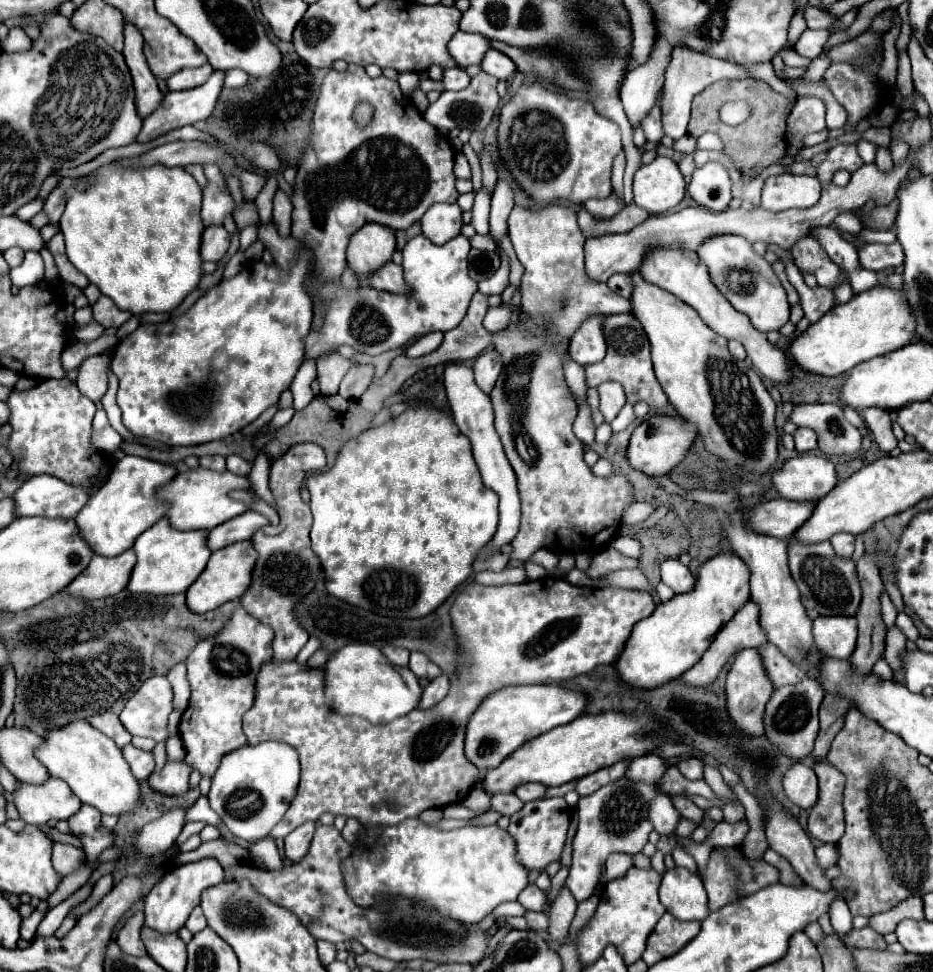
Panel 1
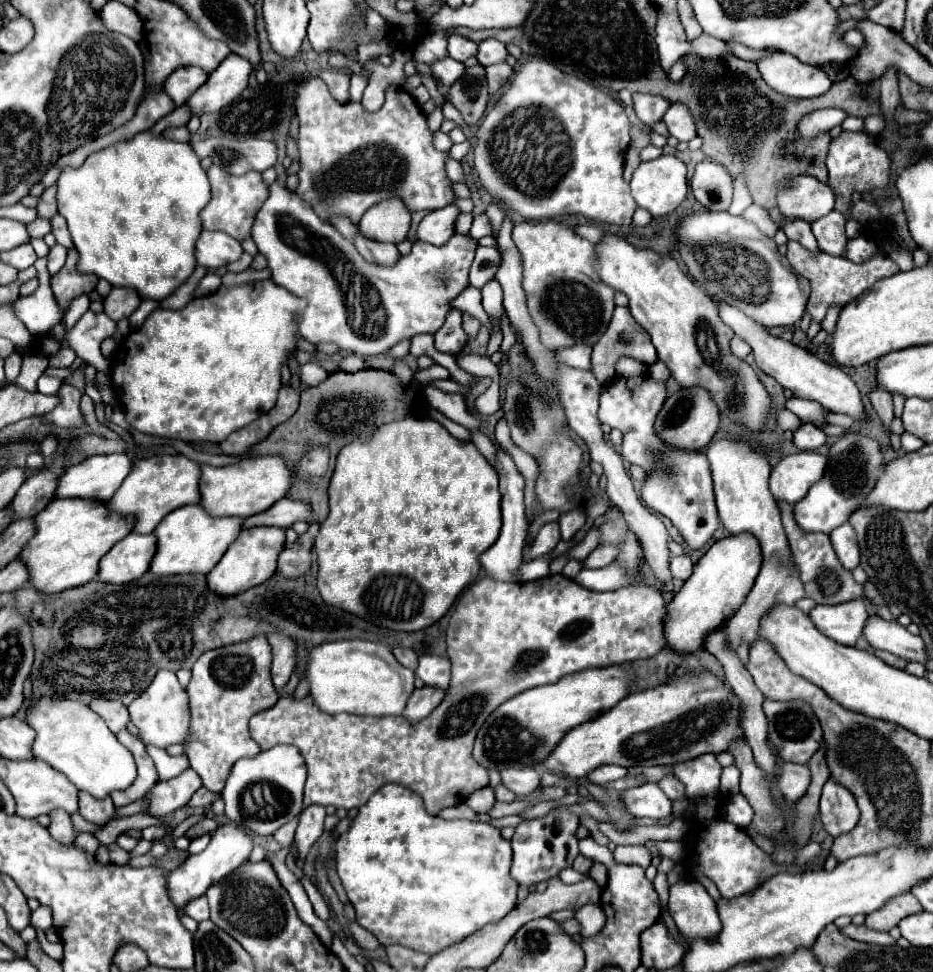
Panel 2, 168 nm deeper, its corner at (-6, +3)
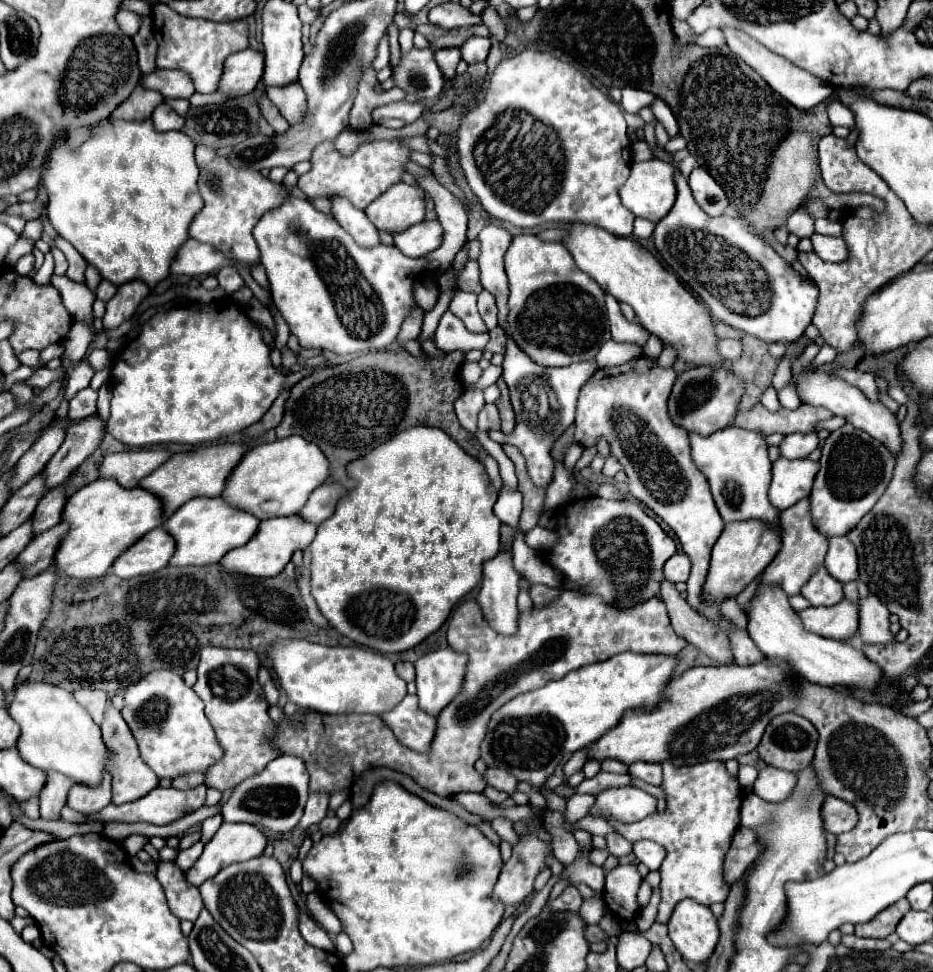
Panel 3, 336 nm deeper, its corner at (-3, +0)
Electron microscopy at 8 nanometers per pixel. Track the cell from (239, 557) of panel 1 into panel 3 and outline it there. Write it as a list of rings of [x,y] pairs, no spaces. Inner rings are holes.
[[[300,515],[264,519],[260,523],[258,531],[254,533],[254,537],[246,545],[228,551],[222,557],[220,565],[224,565],[224,569],[228,573],[246,573],[252,577],[274,577],[276,573],[280,573],[286,567],[286,563],[292,559],[294,551],[304,551],[312,543],[314,535],[316,535],[316,525],[306,521]]]

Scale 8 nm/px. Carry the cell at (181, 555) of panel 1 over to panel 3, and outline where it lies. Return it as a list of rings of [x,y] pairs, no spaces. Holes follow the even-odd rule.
[[[194,497],[168,517],[164,529],[176,539],[176,553],[170,559],[170,565],[212,565],[218,563],[230,549],[242,547],[252,539],[260,519],[244,509],[236,509],[226,503],[228,501],[224,501],[224,497]]]

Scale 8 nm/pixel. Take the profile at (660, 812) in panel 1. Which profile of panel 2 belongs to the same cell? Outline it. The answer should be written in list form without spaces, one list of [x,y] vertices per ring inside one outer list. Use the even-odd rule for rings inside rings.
[[[643,784],[639,788],[629,788],[623,792],[623,804],[625,808],[635,814],[637,818],[667,818],[671,816],[673,802],[659,790],[659,784]]]

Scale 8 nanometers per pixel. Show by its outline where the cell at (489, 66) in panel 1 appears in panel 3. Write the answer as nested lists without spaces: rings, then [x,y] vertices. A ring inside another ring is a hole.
[[[470,37],[458,49],[460,49],[462,59],[466,63],[480,63],[480,61],[486,61],[486,57],[488,57],[490,39],[486,39],[486,37]]]

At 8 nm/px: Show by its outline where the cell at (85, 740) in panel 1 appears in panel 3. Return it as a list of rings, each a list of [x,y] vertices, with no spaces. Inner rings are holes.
[[[22,681],[14,689],[14,699],[8,707],[10,717],[20,725],[18,751],[22,759],[42,771],[58,771],[66,777],[74,777],[78,783],[98,785],[102,771],[106,769],[106,759],[110,751],[106,749],[100,727],[88,717],[66,689],[44,681]]]

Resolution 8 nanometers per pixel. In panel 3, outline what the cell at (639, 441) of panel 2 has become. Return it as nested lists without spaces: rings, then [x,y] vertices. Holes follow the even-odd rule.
[[[638,355],[622,365],[616,367],[604,367],[598,369],[588,383],[580,389],[578,397],[578,409],[576,409],[576,431],[574,439],[582,447],[596,447],[598,439],[604,437],[610,445],[610,453],[620,461],[626,477],[628,477],[628,491],[632,497],[642,501],[646,507],[650,507],[662,521],[666,521],[674,533],[678,535],[678,541],[684,549],[684,553],[692,559],[692,573],[686,581],[688,585],[688,605],[694,607],[702,617],[706,617],[712,623],[720,621],[720,609],[716,601],[704,601],[704,581],[710,567],[710,553],[724,529],[724,521],[712,501],[712,493],[708,489],[706,477],[696,469],[690,457],[690,445],[688,445],[688,431],[680,429],[670,417],[668,417],[668,397],[672,393],[672,385],[676,381],[676,371],[672,367],[660,367],[656,359]]]

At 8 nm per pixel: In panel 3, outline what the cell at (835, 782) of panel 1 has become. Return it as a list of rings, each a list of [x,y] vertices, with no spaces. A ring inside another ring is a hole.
[[[832,795],[826,797],[826,801],[822,805],[822,815],[824,815],[826,831],[834,833],[834,835],[846,833],[846,831],[854,829],[858,823],[856,809],[850,803],[846,803],[838,797],[832,797]]]

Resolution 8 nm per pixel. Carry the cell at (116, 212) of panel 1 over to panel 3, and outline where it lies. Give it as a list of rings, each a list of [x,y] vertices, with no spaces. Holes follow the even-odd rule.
[[[104,119],[90,125],[92,133],[80,147],[70,147],[66,139],[56,141],[48,151],[42,183],[48,193],[44,213],[54,231],[94,265],[102,279],[122,285],[142,279],[150,289],[170,275],[170,263],[180,245],[188,239],[188,225],[202,209],[198,193],[198,167],[194,161],[194,141],[182,131],[154,131],[152,119],[112,121]]]

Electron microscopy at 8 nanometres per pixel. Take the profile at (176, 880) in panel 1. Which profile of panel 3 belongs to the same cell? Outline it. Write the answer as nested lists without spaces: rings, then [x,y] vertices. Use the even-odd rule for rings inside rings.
[[[222,823],[218,833],[204,847],[204,853],[200,855],[196,865],[186,873],[186,879],[198,887],[226,865],[262,855],[266,843],[266,835],[260,829],[256,829],[256,825]]]

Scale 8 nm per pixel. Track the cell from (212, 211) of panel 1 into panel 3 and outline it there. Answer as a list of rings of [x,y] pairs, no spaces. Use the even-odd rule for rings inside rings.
[[[196,147],[196,165],[200,169],[198,189],[204,199],[204,207],[192,219],[188,235],[196,241],[206,241],[228,259],[238,261],[248,269],[258,265],[260,251],[256,239],[252,237],[252,229],[264,213],[280,207],[284,197],[290,197],[290,191],[282,183],[274,183],[264,177],[260,171],[236,169],[234,165],[228,165],[228,159],[220,157],[212,147]]]

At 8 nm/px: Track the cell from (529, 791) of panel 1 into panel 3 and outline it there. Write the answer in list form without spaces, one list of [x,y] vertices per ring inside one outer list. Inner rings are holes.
[[[488,767],[482,777],[484,777],[484,781],[490,787],[506,791],[508,795],[512,795],[516,791],[516,779],[506,769],[492,769],[492,767]]]

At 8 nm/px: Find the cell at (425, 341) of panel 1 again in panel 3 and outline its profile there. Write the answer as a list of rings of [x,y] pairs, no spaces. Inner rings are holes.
[[[446,311],[440,319],[440,325],[436,329],[436,345],[440,351],[448,353],[454,349],[462,349],[462,351],[472,351],[472,349],[484,349],[490,335],[488,333],[480,333],[480,335],[472,335],[464,323],[460,319],[456,319],[450,311]]]

